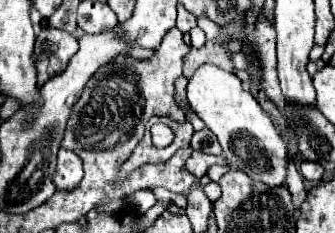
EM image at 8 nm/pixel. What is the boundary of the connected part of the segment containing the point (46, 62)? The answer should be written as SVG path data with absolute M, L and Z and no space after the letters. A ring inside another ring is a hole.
M44 27L36 37L34 61L38 61L38 89L54 75L66 69L70 57L78 51L78 41L74 35Z

